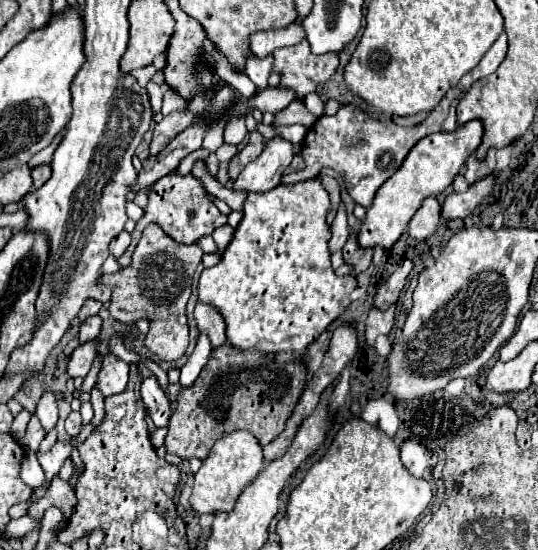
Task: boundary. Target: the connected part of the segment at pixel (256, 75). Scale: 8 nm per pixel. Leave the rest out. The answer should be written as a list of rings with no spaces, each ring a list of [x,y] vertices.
[[[272,53],[267,56],[267,59],[259,59],[255,55],[249,55],[249,59],[245,63],[245,73],[257,85],[257,92],[253,97],[261,92],[261,89],[267,87],[267,79],[271,75],[271,57],[273,57]]]

